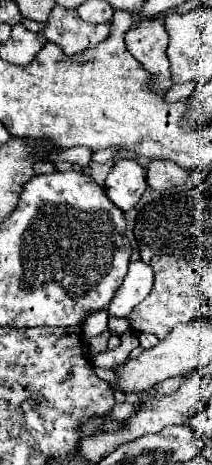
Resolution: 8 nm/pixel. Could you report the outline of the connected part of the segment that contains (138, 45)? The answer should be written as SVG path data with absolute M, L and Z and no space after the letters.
M163 17L159 19L141 19L137 21L125 35L127 51L135 55L135 59L155 75L153 89L165 93L173 81L169 79L169 59L165 55L167 49L167 31Z

